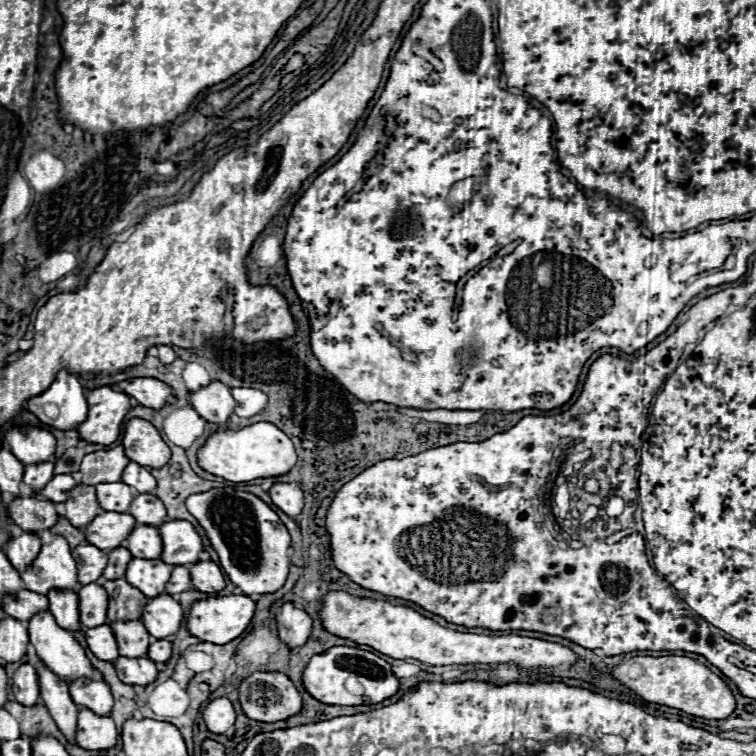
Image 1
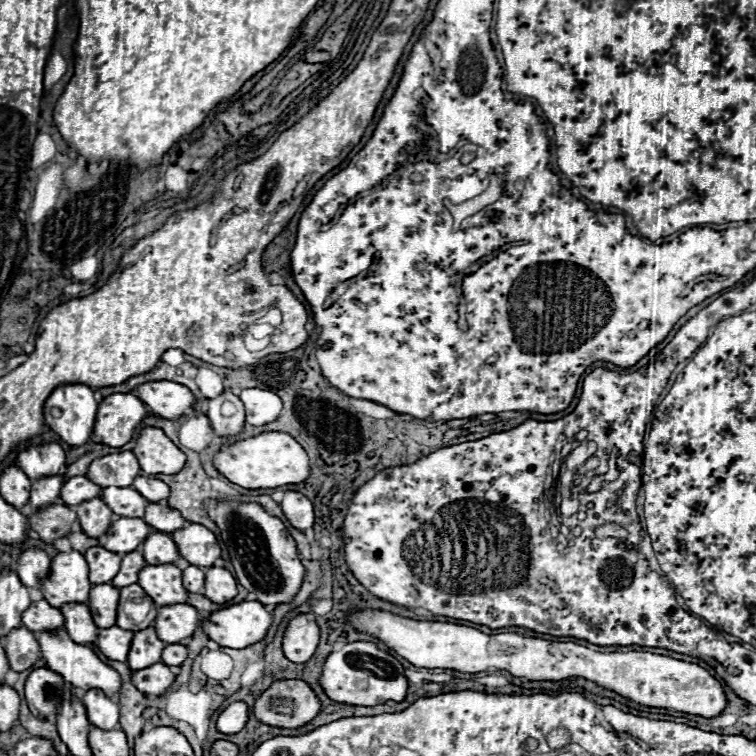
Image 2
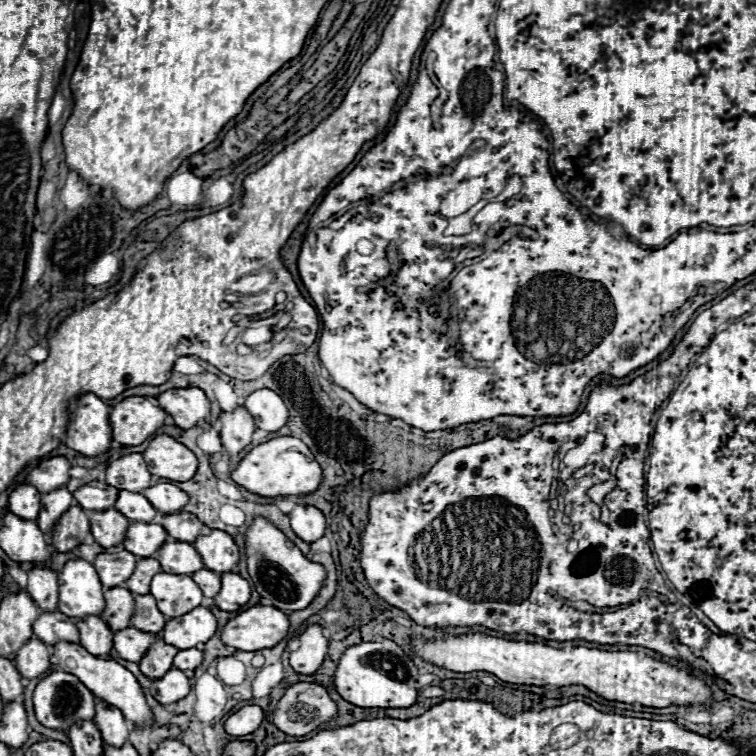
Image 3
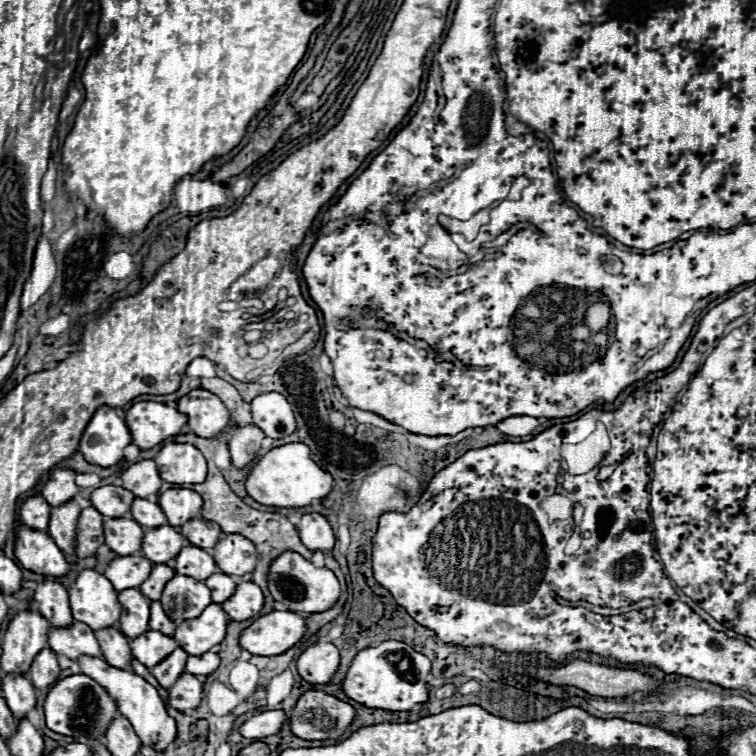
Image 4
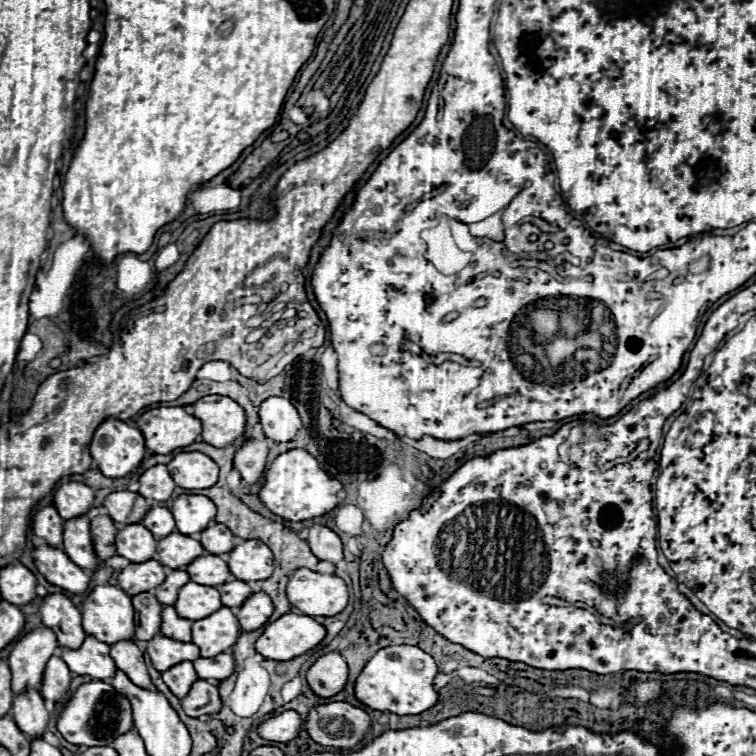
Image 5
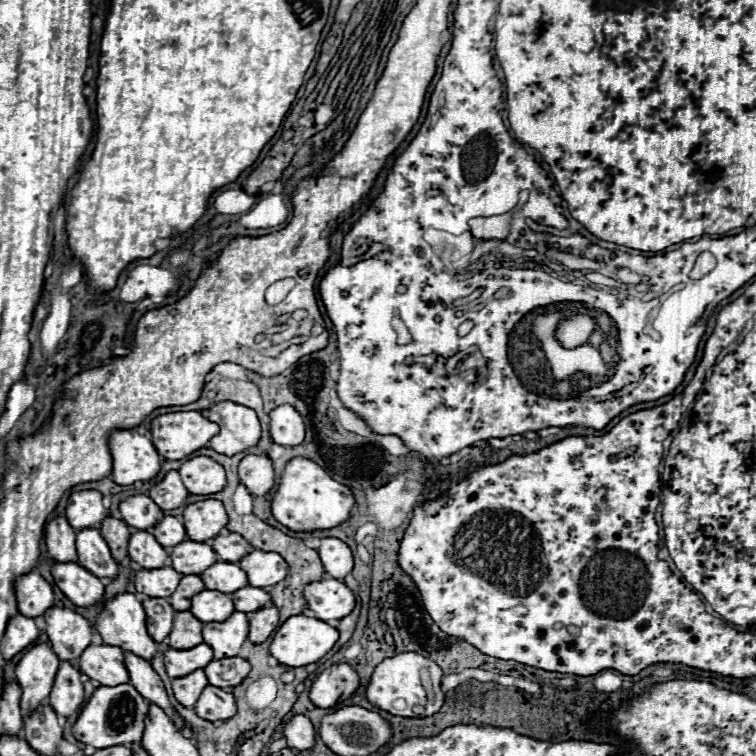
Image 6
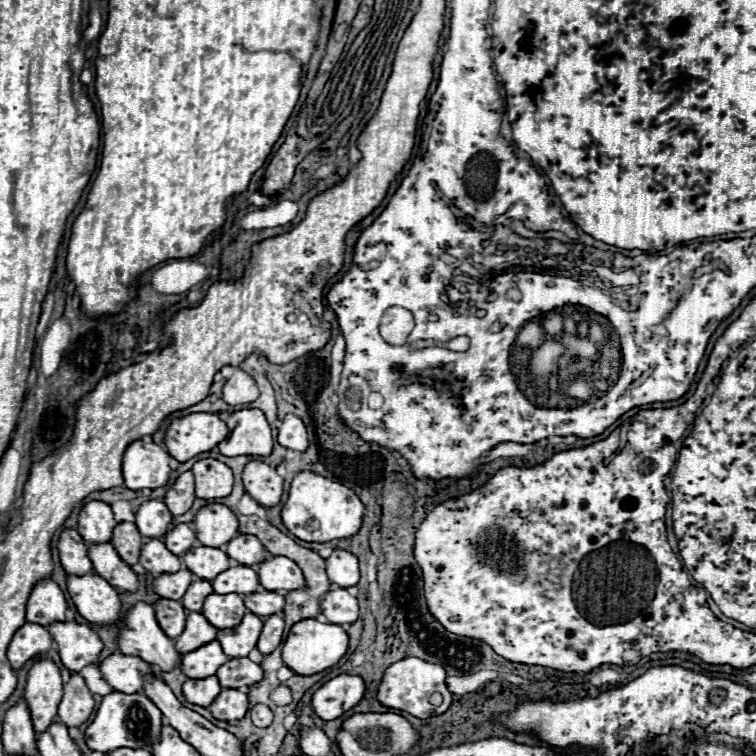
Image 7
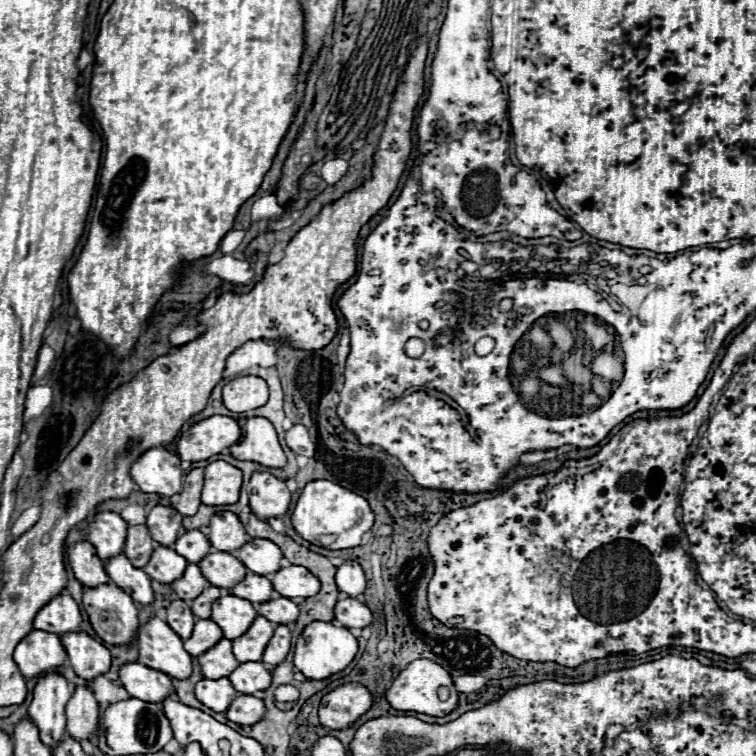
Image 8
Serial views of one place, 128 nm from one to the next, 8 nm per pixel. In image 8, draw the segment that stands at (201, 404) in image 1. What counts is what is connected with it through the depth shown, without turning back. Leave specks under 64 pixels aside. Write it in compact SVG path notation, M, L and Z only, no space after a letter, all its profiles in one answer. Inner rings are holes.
M256 472L246 490L252 512L264 522L284 516L290 508L290 490L282 480L268 472Z

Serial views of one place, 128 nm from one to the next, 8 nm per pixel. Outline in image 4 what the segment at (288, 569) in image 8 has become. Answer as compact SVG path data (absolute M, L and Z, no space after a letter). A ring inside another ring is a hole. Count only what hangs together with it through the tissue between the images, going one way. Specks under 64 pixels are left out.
M228 534L226 538L222 538L214 546L212 554L218 568L222 572L228 572L230 576L252 574L260 560L260 552L256 550L256 546L240 534Z

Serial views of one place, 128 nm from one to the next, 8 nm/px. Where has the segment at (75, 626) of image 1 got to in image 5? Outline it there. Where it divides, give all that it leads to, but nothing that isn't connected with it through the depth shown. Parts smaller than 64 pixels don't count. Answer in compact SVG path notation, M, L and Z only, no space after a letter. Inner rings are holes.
M116 642L112 644L112 658L118 666L118 670L122 670L136 686L140 688L152 688L152 678L148 674L146 662L144 662L144 654L140 652L138 644L134 642Z

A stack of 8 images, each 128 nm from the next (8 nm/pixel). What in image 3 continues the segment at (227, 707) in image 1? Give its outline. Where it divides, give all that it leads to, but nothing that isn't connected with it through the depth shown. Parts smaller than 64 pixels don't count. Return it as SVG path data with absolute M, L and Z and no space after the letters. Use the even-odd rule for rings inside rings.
M244 706L226 720L224 728L232 736L248 736L256 732L262 722L264 722L264 710L260 706Z

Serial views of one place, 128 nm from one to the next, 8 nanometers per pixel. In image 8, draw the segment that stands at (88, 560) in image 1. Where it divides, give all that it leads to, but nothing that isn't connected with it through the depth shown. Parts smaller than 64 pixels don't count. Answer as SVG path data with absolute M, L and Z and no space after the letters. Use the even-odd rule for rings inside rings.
M188 564L184 576L172 584L174 592L178 594L178 598L180 600L186 600L186 602L190 602L196 596L200 596L200 592L204 588L208 588L208 586L210 586L210 582L202 576L198 564Z

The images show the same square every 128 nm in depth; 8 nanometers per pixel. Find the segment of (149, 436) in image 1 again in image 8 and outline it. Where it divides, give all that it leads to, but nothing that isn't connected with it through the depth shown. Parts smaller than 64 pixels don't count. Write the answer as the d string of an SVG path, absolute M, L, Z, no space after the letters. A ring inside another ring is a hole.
M212 462L204 468L204 490L202 504L206 506L226 506L236 504L240 498L242 470L228 462Z

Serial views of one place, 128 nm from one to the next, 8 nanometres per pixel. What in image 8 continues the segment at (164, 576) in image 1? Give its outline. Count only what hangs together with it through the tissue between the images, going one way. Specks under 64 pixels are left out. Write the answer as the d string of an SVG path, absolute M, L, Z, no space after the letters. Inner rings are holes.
M222 596L212 604L212 620L222 628L224 638L236 640L248 632L258 612L252 602L238 596Z

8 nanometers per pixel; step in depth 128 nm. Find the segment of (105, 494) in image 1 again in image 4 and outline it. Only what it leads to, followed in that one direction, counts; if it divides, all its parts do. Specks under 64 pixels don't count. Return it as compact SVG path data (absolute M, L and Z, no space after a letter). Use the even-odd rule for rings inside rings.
M144 498L134 500L132 518L144 528L158 528L168 522L162 508L154 500L144 500Z

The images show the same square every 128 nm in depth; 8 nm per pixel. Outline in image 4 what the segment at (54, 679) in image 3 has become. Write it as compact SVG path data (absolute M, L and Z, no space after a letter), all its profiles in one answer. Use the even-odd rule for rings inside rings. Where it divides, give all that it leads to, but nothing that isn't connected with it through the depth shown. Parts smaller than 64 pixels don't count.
M74 674L68 678L58 680L44 702L44 714L46 714L46 726L62 736L72 736L72 738L82 738L84 740L100 740L106 736L108 726L118 714L118 704L112 700L108 690L100 686L96 680L84 676L84 674Z

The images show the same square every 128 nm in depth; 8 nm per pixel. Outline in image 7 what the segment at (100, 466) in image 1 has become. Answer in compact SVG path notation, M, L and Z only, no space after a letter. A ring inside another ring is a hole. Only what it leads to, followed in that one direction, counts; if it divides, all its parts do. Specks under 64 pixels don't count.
M188 470L188 472L180 474L174 484L168 486L164 502L166 502L168 510L174 516L178 516L178 514L188 512L194 500L196 500L196 494L194 494L194 474Z

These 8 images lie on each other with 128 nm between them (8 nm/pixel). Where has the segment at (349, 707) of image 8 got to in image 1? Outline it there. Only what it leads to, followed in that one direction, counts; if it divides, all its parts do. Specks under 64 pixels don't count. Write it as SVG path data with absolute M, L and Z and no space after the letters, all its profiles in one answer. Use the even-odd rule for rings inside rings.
M290 602L282 604L280 612L276 614L276 622L278 622L280 640L288 648L304 646L312 634L312 618L304 610L294 608L294 604Z

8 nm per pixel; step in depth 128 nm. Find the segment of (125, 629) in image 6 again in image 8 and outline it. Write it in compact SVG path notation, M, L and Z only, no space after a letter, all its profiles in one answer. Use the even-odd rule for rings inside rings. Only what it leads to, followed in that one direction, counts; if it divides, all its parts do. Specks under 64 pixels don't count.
M150 618L140 626L136 648L140 662L176 680L186 680L194 668L194 656L184 650L182 638L160 618Z

